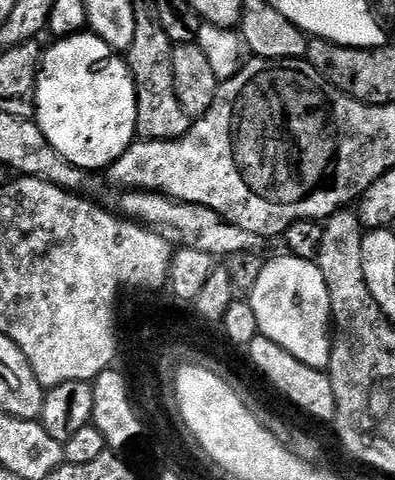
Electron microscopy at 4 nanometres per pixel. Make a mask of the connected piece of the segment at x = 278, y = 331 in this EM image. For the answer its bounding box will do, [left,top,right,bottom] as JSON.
[249,253,333,369]

